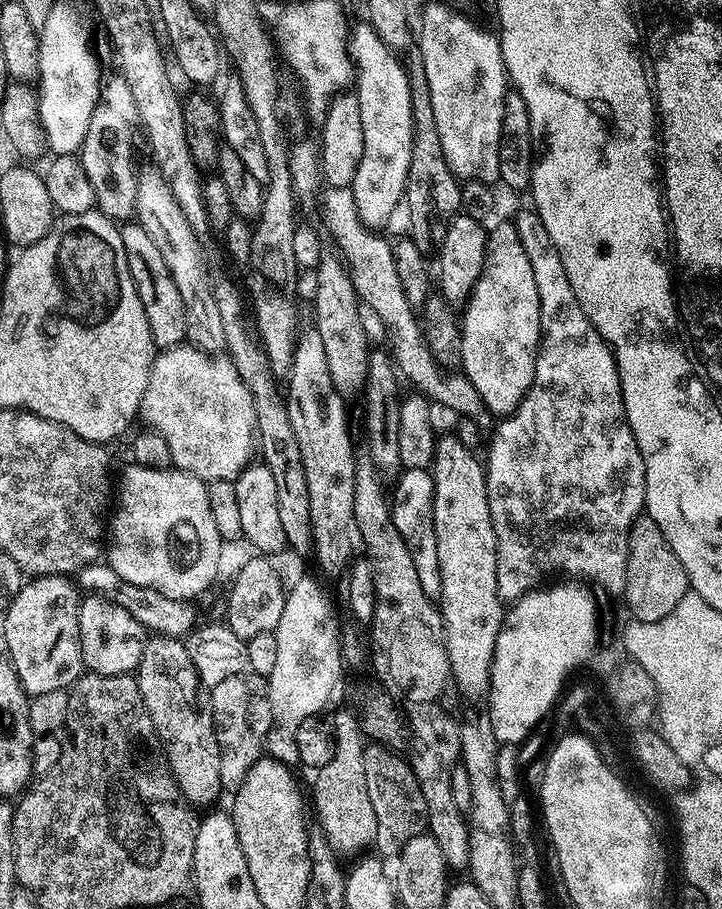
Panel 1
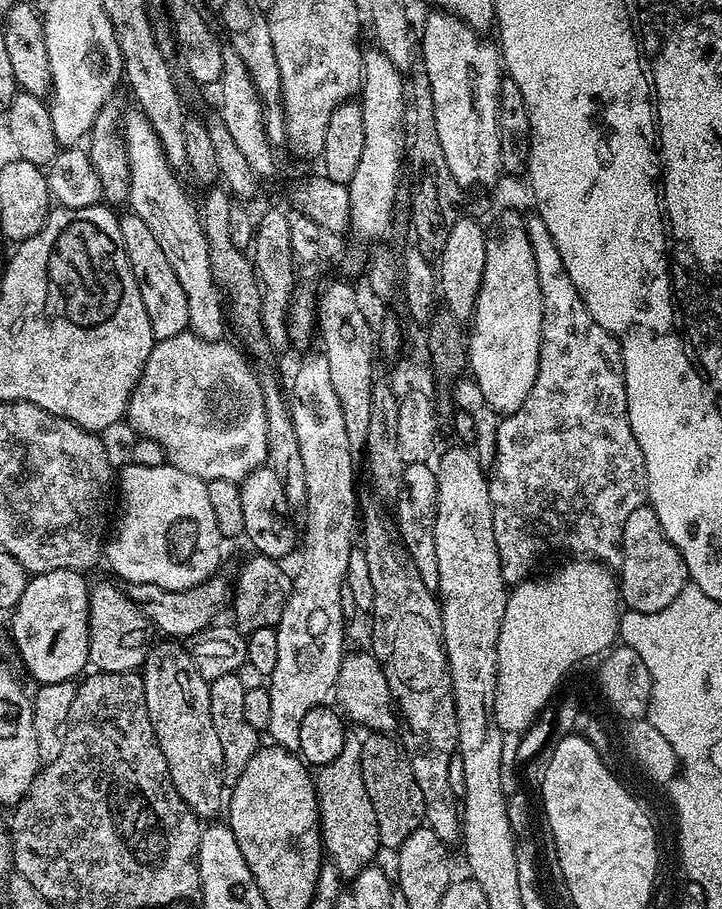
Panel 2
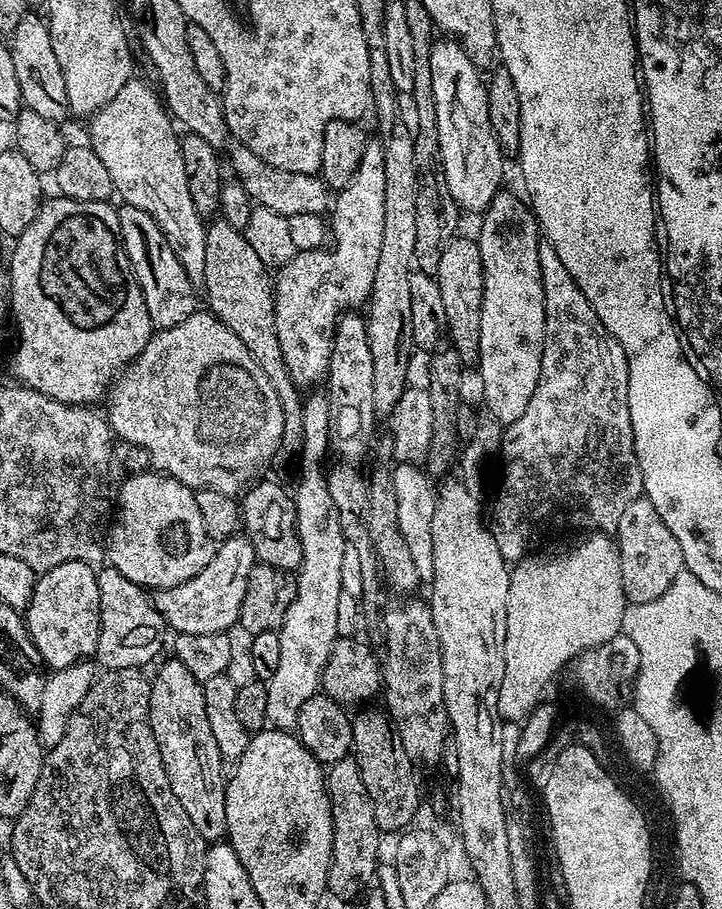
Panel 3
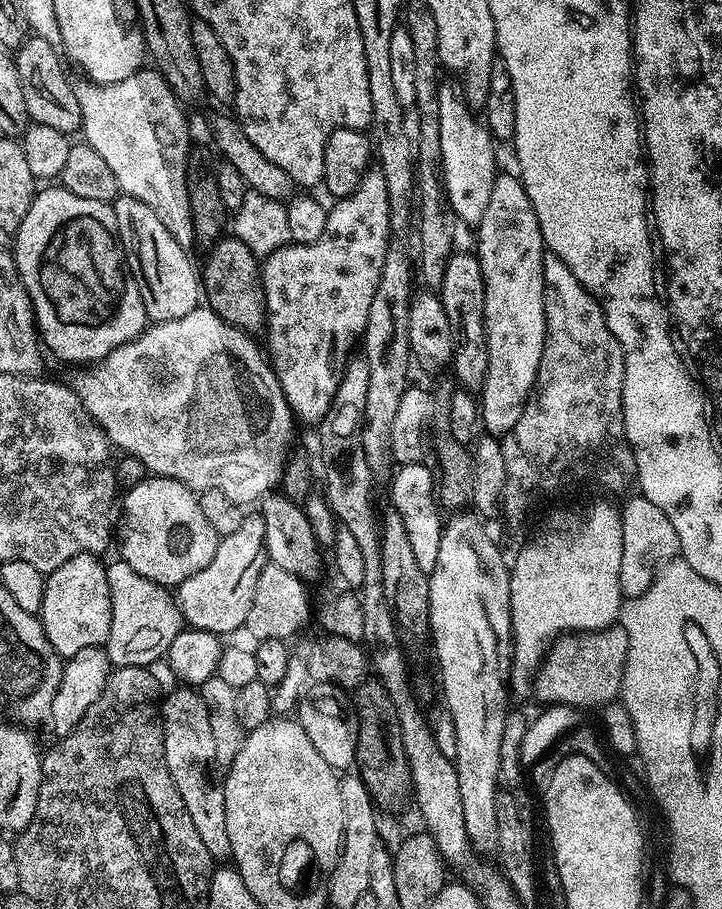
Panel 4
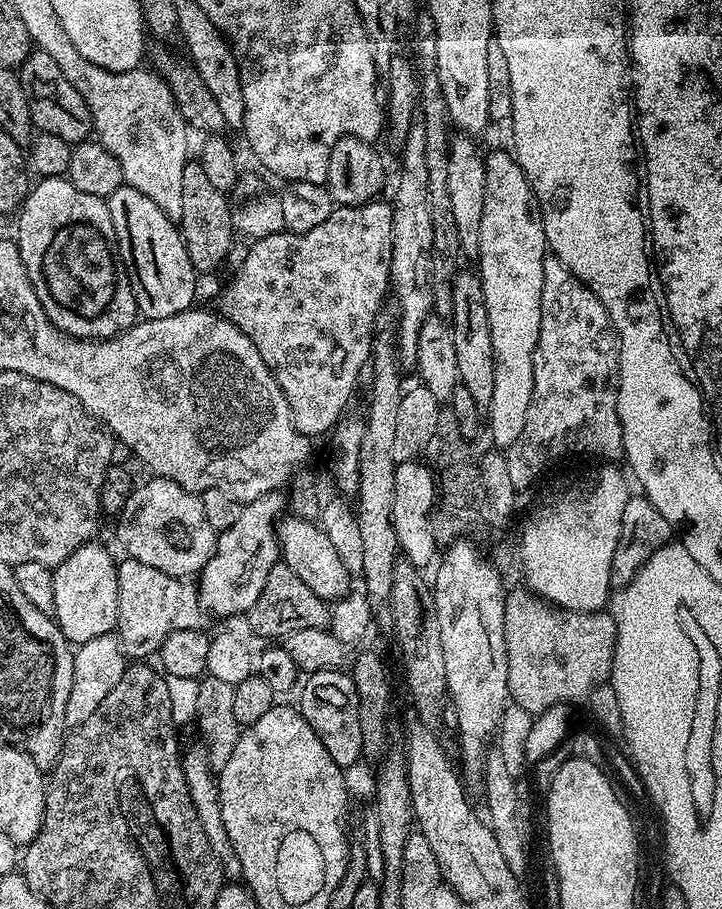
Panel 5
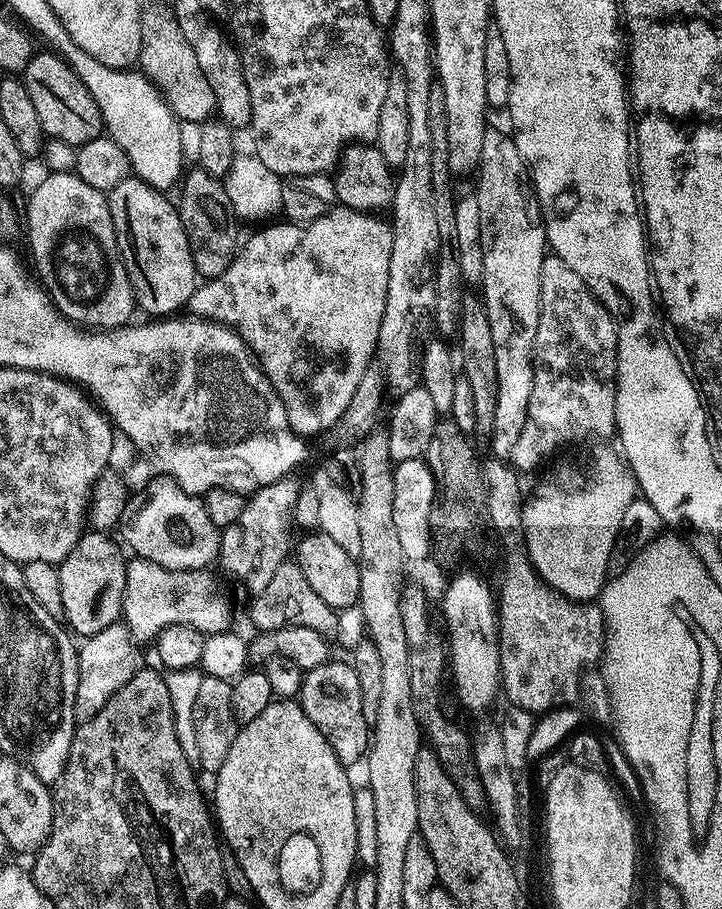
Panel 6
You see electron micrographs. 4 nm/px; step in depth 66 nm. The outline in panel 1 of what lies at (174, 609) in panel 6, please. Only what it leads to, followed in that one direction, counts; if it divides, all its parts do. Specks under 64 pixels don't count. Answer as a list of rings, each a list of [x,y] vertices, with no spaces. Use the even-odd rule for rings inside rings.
[[[85,595],[78,610],[78,634],[82,646],[84,667],[89,672],[107,676],[127,676],[135,673],[142,658],[146,630],[126,610],[104,596]]]

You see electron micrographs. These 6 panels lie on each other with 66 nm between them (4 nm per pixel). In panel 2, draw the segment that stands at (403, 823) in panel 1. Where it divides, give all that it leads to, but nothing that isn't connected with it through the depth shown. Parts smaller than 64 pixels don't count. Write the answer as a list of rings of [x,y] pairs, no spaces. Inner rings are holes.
[[[374,732],[365,735],[360,741],[362,746],[362,782],[366,782],[366,794],[370,794],[370,803],[374,806],[374,815],[378,818],[378,838],[381,849],[399,850],[402,842],[414,834],[424,824],[424,799],[422,789],[410,770],[408,758],[403,747],[392,741],[391,735]]]

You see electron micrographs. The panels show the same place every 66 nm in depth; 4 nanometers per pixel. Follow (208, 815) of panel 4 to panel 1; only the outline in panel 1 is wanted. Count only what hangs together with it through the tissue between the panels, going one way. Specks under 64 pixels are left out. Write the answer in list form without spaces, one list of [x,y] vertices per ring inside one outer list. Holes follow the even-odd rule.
[[[154,634],[147,637],[134,675],[151,724],[164,747],[168,765],[183,796],[194,806],[211,807],[210,804],[222,794],[219,773],[221,750],[213,726],[212,709],[209,705],[200,704],[200,683],[187,643],[174,636]]]

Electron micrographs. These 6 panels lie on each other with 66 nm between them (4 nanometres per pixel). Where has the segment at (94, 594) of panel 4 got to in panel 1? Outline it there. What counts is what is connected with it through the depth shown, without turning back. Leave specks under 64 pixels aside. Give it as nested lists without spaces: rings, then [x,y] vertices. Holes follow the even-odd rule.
[[[37,576],[20,587],[3,613],[6,655],[29,697],[71,689],[85,671],[78,634],[81,599],[68,576]]]

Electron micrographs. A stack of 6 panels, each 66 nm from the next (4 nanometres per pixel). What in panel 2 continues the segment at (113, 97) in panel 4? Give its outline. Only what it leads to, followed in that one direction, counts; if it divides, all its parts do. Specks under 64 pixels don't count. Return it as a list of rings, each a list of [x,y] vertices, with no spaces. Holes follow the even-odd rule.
[[[134,110],[122,116],[122,135],[128,155],[127,203],[132,204],[131,211],[154,230],[162,251],[166,258],[170,258],[170,266],[174,266],[174,274],[178,274],[178,282],[186,293],[191,331],[207,340],[225,339],[226,304],[222,299],[222,289],[212,276],[204,221],[197,205],[196,208],[192,205],[183,186],[176,181],[177,173],[168,164],[162,142],[142,111]]]

